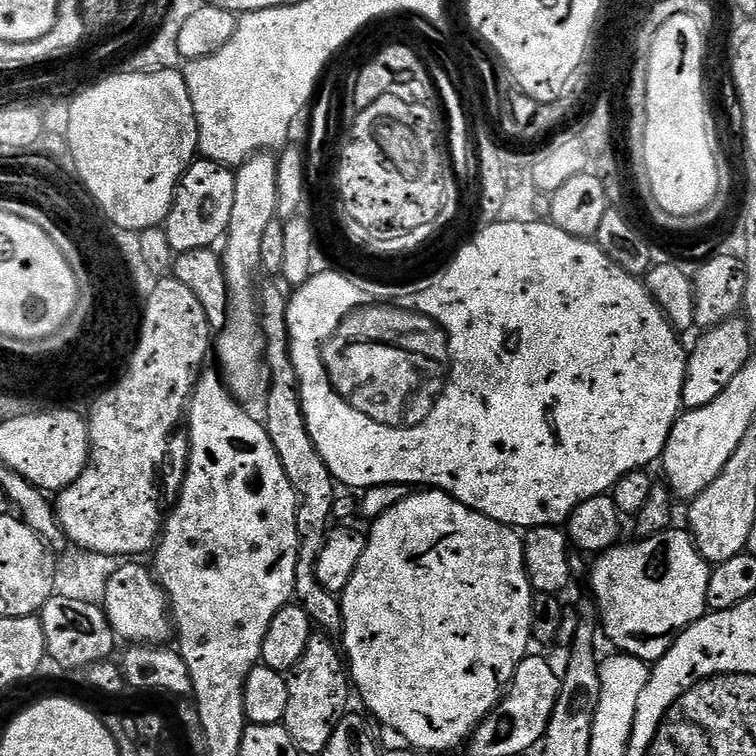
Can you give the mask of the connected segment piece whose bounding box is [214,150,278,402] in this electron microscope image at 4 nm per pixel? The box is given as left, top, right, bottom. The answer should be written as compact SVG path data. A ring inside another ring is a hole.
M271 151L257 152L249 160L235 169L236 189L234 190L234 214L230 214L230 226L222 247L222 263L224 277L228 283L228 298L231 311L228 322L219 329L214 340L214 356L220 359L218 371L224 377L224 385L228 391L241 402L261 391L266 380L264 367L264 333L260 331L257 316L258 284L252 281L252 275L260 268L262 254L262 233L266 226L277 219L276 203L278 202L278 170L277 157Z

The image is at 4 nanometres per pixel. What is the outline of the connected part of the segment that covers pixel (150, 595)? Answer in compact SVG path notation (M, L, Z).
M124 562L119 565L116 573L110 578L106 586L102 601L104 613L108 615L108 621L112 623L112 631L121 641L132 644L160 644L163 636L170 632L170 605L164 595L164 589L157 582L155 575L148 572L140 565L140 562Z

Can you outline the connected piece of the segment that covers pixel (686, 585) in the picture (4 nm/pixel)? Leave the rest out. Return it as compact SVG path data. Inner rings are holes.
M673 526L661 536L637 539L636 544L621 542L607 552L599 553L590 568L592 596L600 609L599 627L608 635L613 649L623 655L633 656L645 662L661 660L670 646L694 622L701 620L709 611L706 602L706 586L710 586L710 565L698 554L692 533L683 527Z

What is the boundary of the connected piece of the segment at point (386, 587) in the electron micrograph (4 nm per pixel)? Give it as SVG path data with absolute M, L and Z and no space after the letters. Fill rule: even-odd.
M416 490L406 497L404 501L398 502L392 509L386 510L380 517L373 519L370 526L372 529L367 529L366 543L364 553L358 562L358 566L354 570L354 574L350 578L350 582L344 587L344 591L340 596L340 605L342 606L342 614L344 615L344 631L342 633L342 652L346 657L347 663L350 665L350 680L353 685L360 687L360 696L364 699L364 704L385 724L388 728L393 728L398 735L401 736L405 745L411 746L413 749L421 748L424 752L448 752L451 748L456 748L465 743L475 732L476 727L480 725L480 721L500 703L500 697L504 695L509 684L512 683L514 674L518 670L518 666L524 660L525 656L529 655L530 648L528 644L533 643L532 639L532 623L530 622L530 610L532 609L533 590L532 583L528 581L528 571L524 565L524 541L521 533L514 528L508 528L502 522L494 522L494 518L490 518L486 514L482 514L478 510L470 510L470 506L466 506L462 502L458 502L453 496L447 496L445 492L439 490Z

